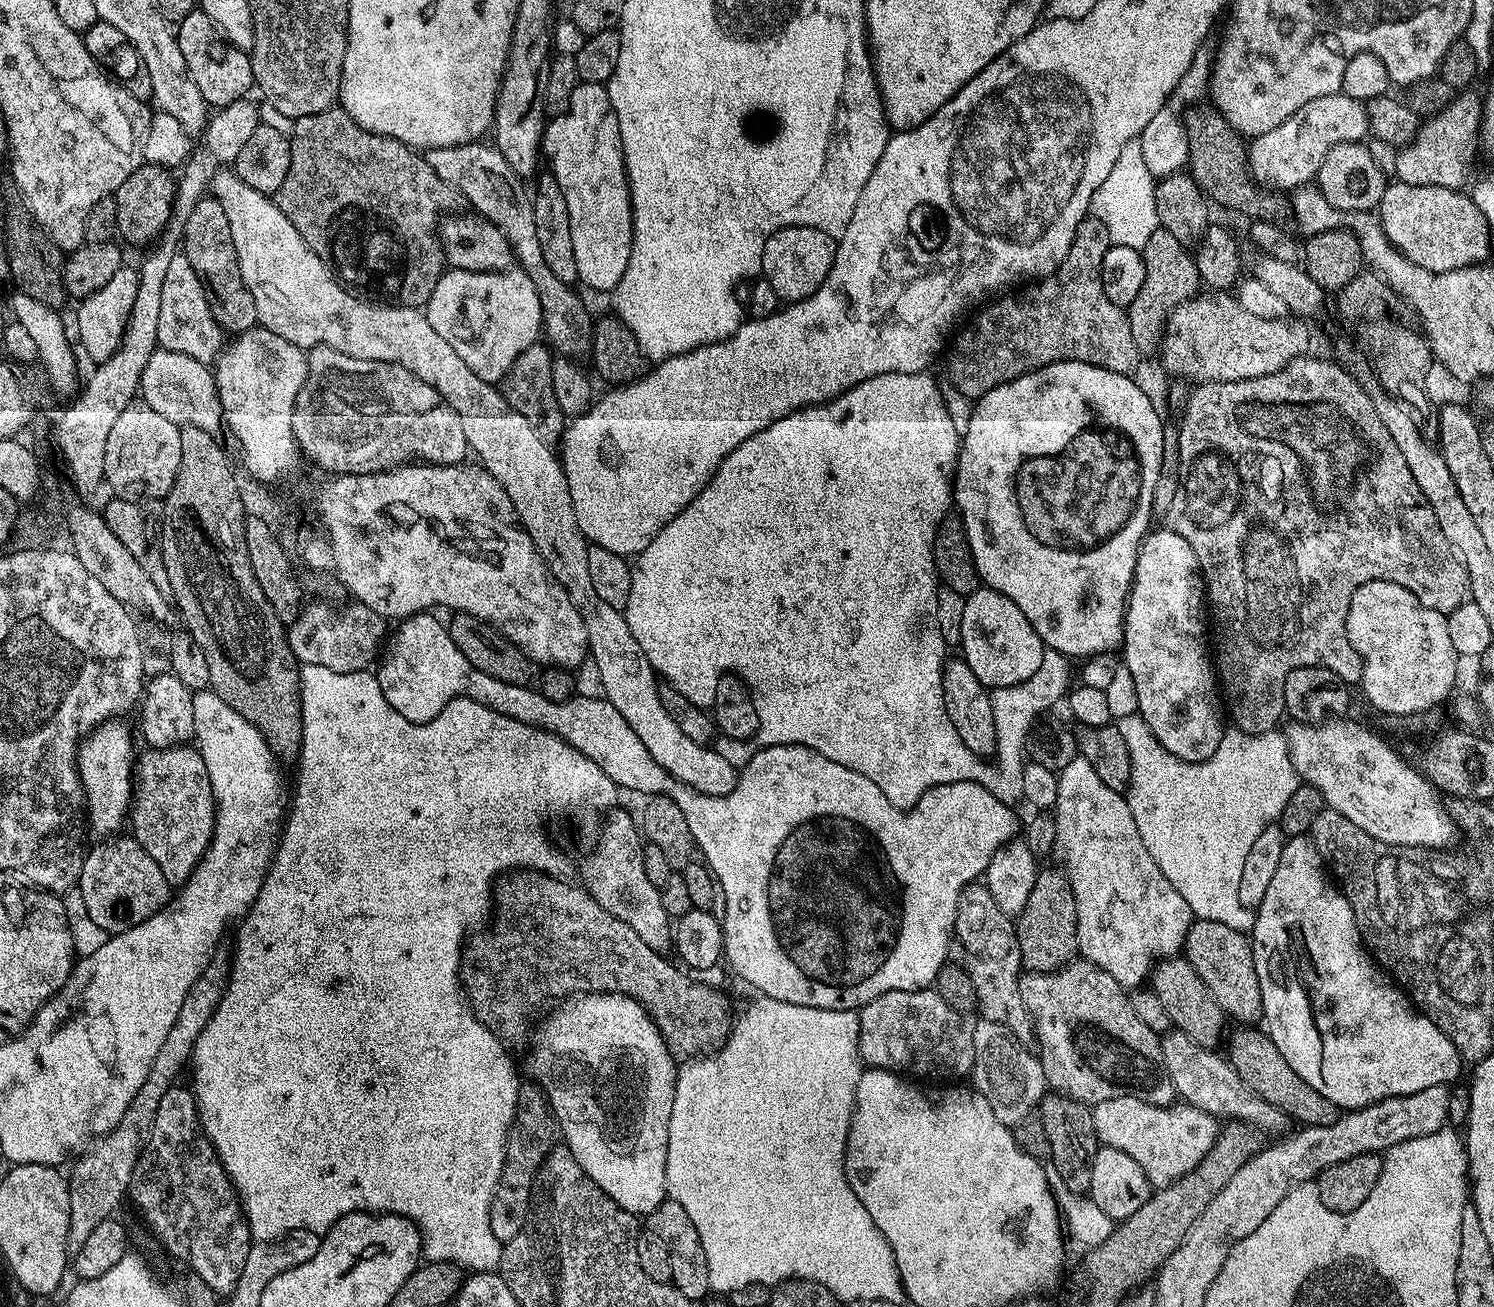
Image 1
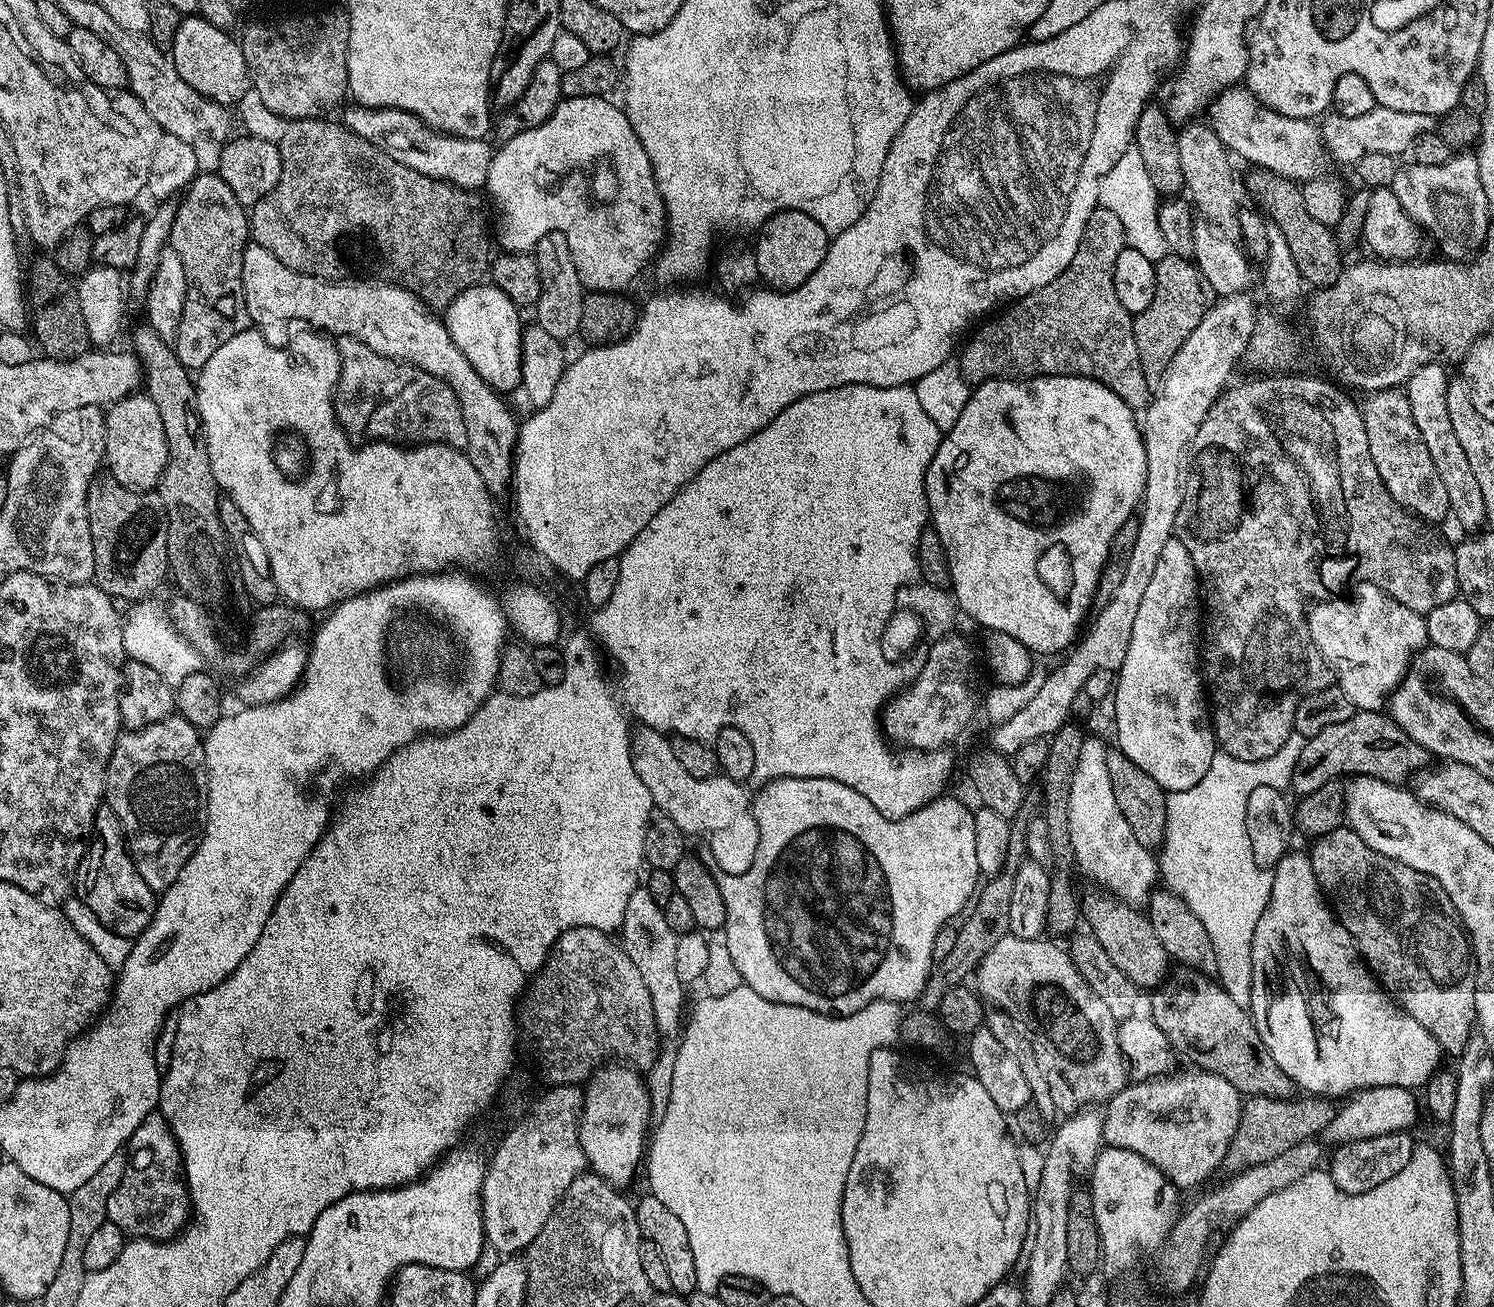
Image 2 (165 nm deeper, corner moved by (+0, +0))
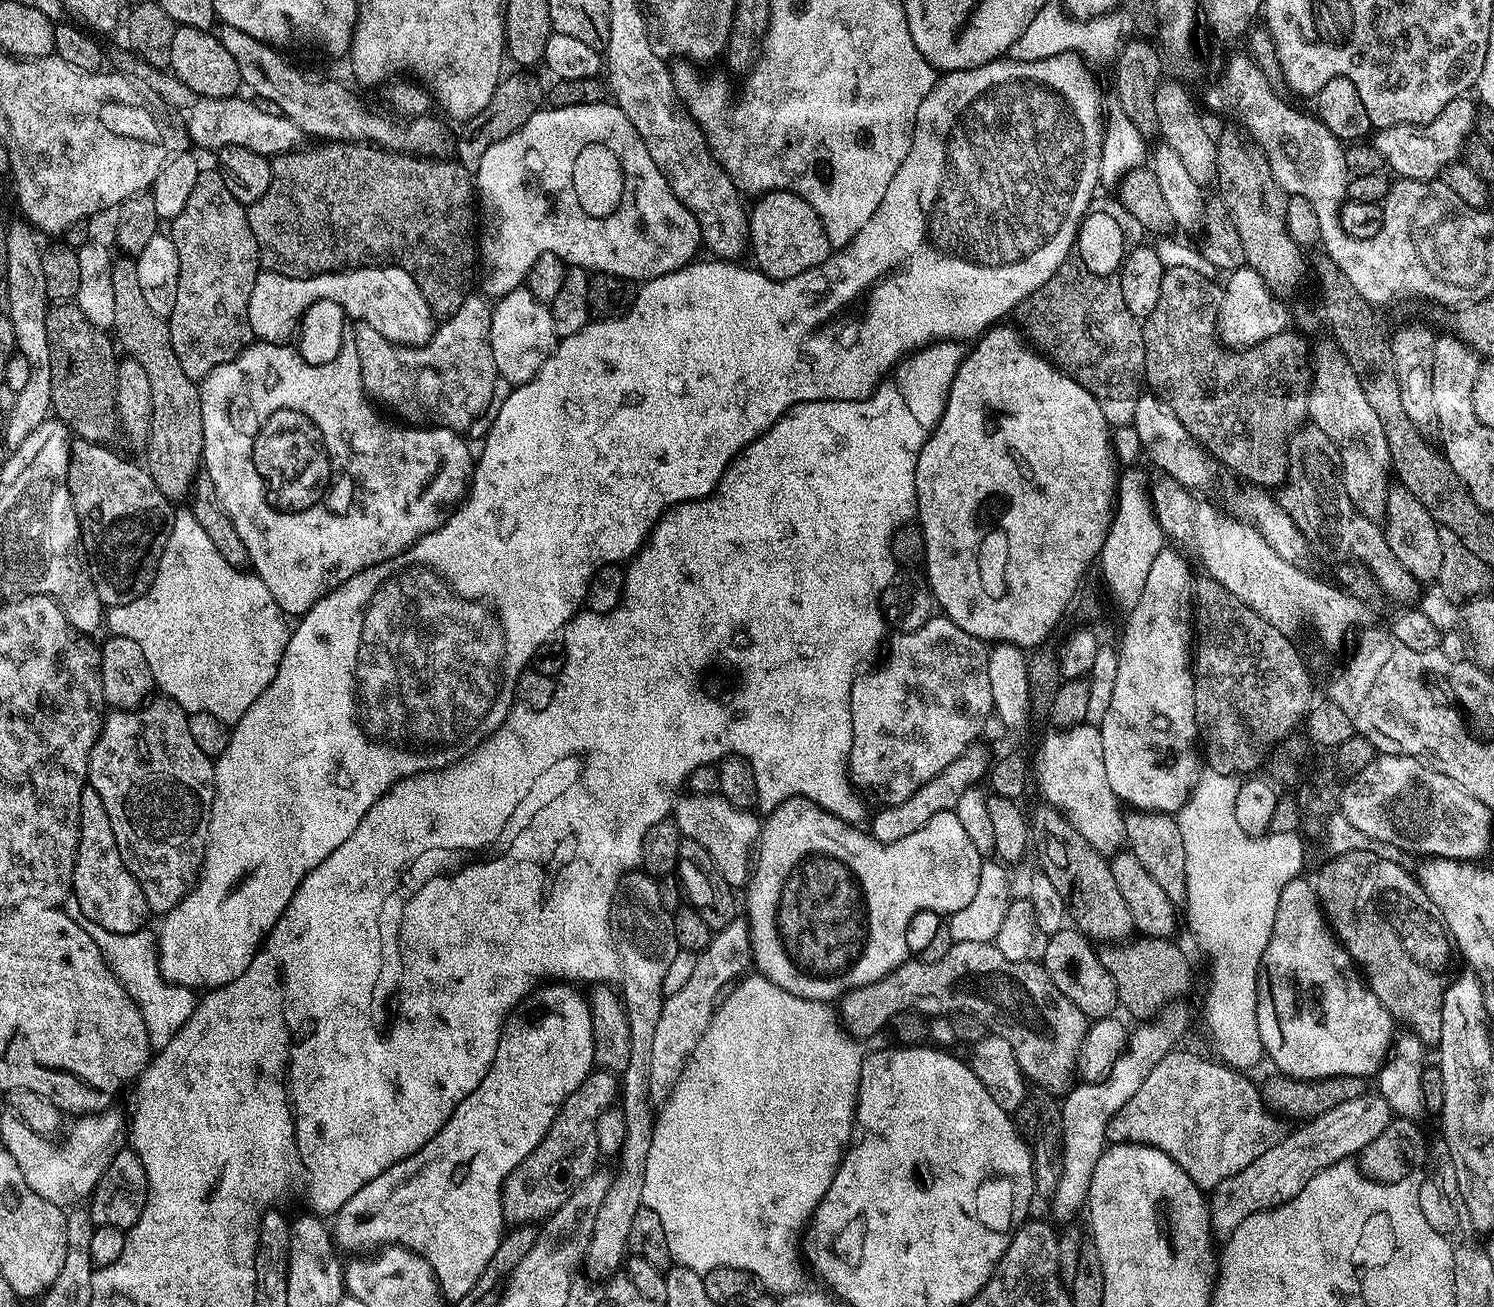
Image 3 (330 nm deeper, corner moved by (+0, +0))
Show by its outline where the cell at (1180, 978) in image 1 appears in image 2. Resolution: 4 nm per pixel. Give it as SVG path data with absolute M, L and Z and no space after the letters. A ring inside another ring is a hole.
M1096 890L1093 896L1083 897L1082 920L1085 925L1088 923L1087 931L1101 943L1114 966L1118 966L1140 990L1155 990L1168 979L1170 958L1166 954L1166 946L1158 942L1154 926L1150 926L1147 915L1139 907L1103 890Z

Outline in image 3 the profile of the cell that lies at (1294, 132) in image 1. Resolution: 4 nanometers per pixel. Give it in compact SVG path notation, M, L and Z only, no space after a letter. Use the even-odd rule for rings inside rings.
M1467 95L1458 97L1450 106L1444 108L1438 118L1434 118L1429 124L1395 124L1389 128L1381 128L1371 137L1371 144L1382 154L1385 165L1396 171L1397 177L1406 180L1434 180L1445 171L1449 164L1453 164L1464 151L1464 143L1473 135L1476 126L1477 105L1468 101Z

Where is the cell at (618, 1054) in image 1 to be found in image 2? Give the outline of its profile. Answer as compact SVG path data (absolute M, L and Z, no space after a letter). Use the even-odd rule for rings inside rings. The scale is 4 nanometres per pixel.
M616 1062L611 1066L601 1067L599 1070L593 1072L583 1085L582 1091L584 1093L584 1109L580 1115L580 1141L582 1142L582 1150L584 1151L587 1167L595 1172L597 1176L601 1176L602 1179L607 1180L611 1185L625 1186L624 1184L630 1183L631 1180L635 1178L636 1171L638 1171L639 1168L641 1171L642 1161L646 1156L646 1145L650 1140L650 1124L648 1128L648 1120L650 1121L650 1098L648 1097L648 1085L645 1077L641 1075L635 1067L625 1066L623 1063Z

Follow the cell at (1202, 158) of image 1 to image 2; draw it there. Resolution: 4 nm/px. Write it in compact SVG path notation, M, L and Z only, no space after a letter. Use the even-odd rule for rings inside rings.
M1252 170L1248 176L1248 192L1256 199L1255 207L1271 223L1276 224L1278 230L1282 230L1282 238L1286 238L1286 246L1290 246L1290 254L1294 254L1294 262L1305 285L1312 287L1313 284L1313 289L1319 290L1325 284L1333 284L1342 271L1342 248L1329 225L1310 218L1306 211L1303 187L1297 181L1276 176L1273 172Z

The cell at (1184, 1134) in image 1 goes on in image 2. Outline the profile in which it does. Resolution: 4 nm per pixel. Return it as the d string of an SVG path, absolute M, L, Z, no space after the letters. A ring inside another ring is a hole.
M1191 1070L1192 1072L1173 1071L1167 1076L1157 1076L1154 1080L1136 1080L1127 1088L1114 1094L1103 1109L1103 1143L1110 1148L1130 1150L1146 1162L1150 1162L1178 1190L1196 1188L1203 1180L1208 1180L1221 1171L1226 1150L1238 1130L1238 1118L1242 1097L1240 1092L1213 1072Z

